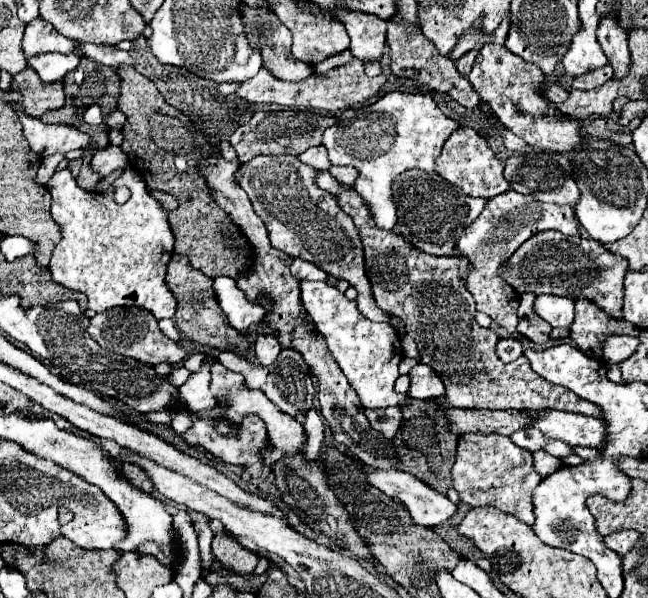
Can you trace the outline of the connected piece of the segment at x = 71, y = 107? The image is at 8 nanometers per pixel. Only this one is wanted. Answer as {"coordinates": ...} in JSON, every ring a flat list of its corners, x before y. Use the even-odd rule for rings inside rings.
{"coordinates":[[82,57,78,69,76,69,74,73,70,71,70,73,64,77,62,83,64,83,64,93,66,93,66,103,64,103,64,107,58,109,58,111,48,111,48,113,44,113,44,115,42,115,42,121,44,121,44,123,54,123,54,125,70,125,70,127,76,127,76,129,80,129,80,131,84,131,84,133,90,135,90,143,88,143,88,147,84,147,86,153,82,155,84,167,82,167,82,173,76,177,76,181,78,181,78,185,80,185,82,189,94,191,94,189,96,189,96,183,102,179,102,175,98,175,98,173,90,167,90,157,94,157,94,153,96,153,98,149,104,149,104,147,110,145,110,143,108,143,108,127,106,127,106,123,96,125,96,127,86,125,84,119,82,119,82,113,86,111,86,107,98,105,98,107,102,109,102,115,108,117,108,113,118,107,120,79,118,79,118,75,116,75,116,71,114,71,112,67,106,67,106,65,102,65,102,63,96,63,96,61,92,61,92,59]]}

